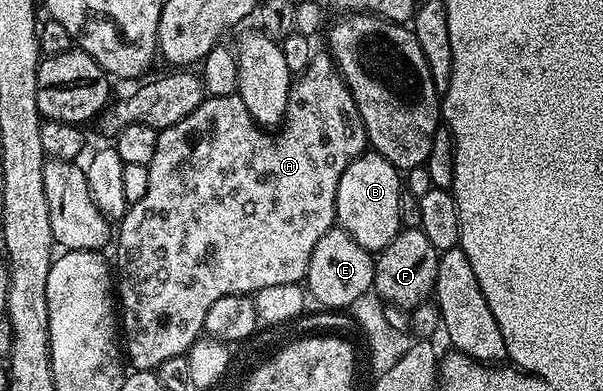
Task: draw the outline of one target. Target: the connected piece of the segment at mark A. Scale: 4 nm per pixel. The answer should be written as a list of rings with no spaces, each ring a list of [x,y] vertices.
[[[314,53],[305,71],[292,79],[287,100],[285,121],[281,123],[277,134],[266,132],[257,125],[256,120],[249,116],[247,104],[239,95],[206,97],[205,101],[195,108],[179,124],[171,124],[166,130],[160,131],[155,144],[155,156],[149,161],[147,176],[147,192],[141,200],[130,205],[124,218],[120,219],[121,231],[116,231],[117,264],[115,270],[119,275],[119,330],[123,335],[123,350],[132,369],[154,371],[157,366],[180,354],[188,355],[189,350],[202,337],[207,308],[215,304],[215,300],[223,300],[223,296],[236,294],[256,295],[263,288],[276,286],[296,286],[305,282],[307,268],[311,264],[311,252],[315,252],[315,244],[319,244],[319,236],[323,232],[334,229],[337,209],[335,196],[339,192],[339,176],[347,172],[352,162],[366,153],[367,139],[365,125],[360,118],[359,108],[352,98],[348,85],[341,79],[336,63],[328,53]]]

